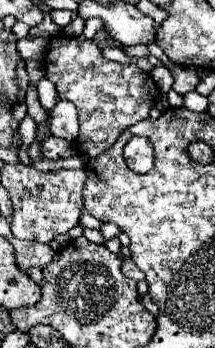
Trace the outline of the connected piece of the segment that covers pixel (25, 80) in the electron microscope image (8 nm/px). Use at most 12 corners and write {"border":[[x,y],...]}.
{"border":[[23,59],[18,62],[16,77],[20,87],[18,102],[24,103],[29,77]]}

